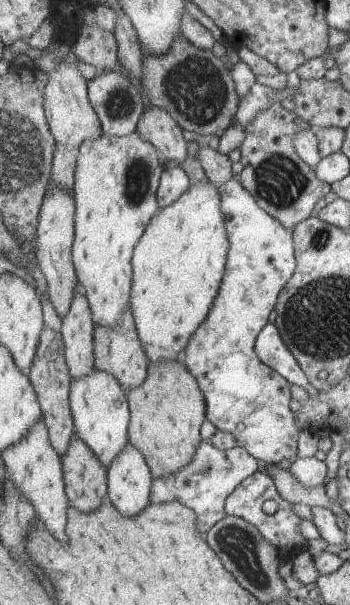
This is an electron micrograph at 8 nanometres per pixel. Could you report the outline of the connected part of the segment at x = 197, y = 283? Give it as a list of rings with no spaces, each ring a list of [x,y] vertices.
[[[211,180],[193,185],[176,204],[161,208],[158,216],[154,217],[134,251],[134,284],[130,301],[136,330],[149,365],[181,360],[179,354],[184,354],[196,331],[210,316],[226,277],[229,252],[230,241],[222,201],[217,184]]]

